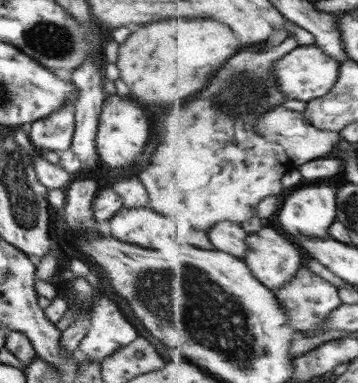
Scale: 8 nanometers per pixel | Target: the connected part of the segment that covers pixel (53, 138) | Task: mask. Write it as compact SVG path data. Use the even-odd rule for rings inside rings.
M67 102L48 117L32 122L28 134L31 145L40 152L66 151L73 136L73 113L74 105Z

